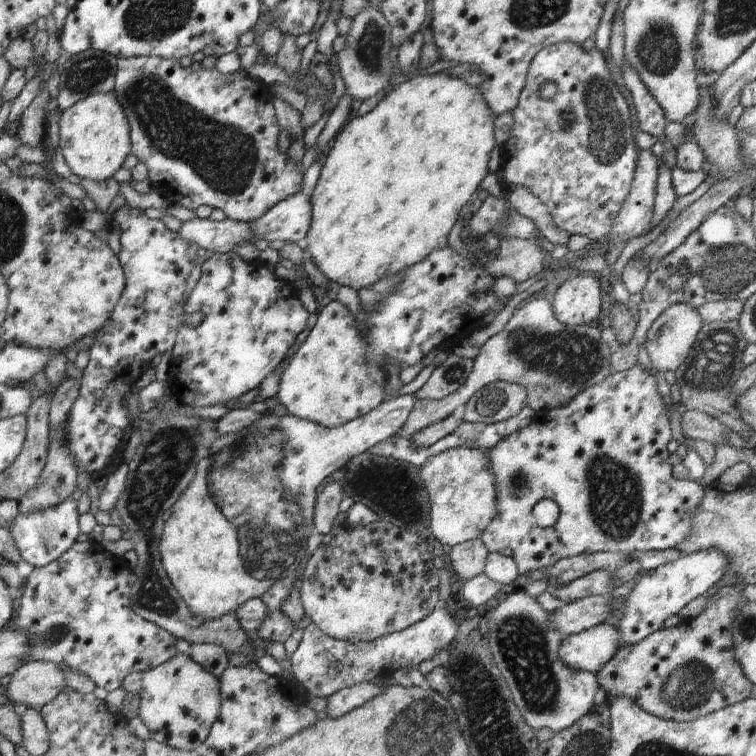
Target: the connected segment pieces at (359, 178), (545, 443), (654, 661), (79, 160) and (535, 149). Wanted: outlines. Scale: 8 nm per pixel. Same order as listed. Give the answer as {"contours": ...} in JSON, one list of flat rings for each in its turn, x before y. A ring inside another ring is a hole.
{"contours":[[[448,73,413,75,409,80,387,89,386,96,372,111,353,118,347,125,340,128,321,169,319,181,313,191,309,192,312,201,312,220,306,242,308,242,307,250,311,254,312,262,331,282,337,282,341,286,352,287,358,291,374,285,388,275,402,273,407,268,422,262,433,250,448,245,448,233,456,224,460,210,468,200,473,199,472,194,478,190,480,182,489,173,490,152,497,146,494,138,495,119,495,114,488,108,488,103,484,100,478,86,468,85,463,79]],[[639,364,634,365,630,370,612,373,602,382,580,391,580,394,577,394,564,406,536,411,536,416,532,418,530,426,513,432,510,436,496,444,496,446,490,448,488,456,495,474,497,513,492,522,486,527,486,530,481,534,480,540,484,543,486,550,489,553,498,553,498,550,501,548,510,548,512,550,512,558,515,560,518,572,522,578,528,572,532,572,532,570,551,567,560,559,578,556,579,554,594,554,604,551,631,553,634,550,666,550,666,548,674,548,683,540,686,540,692,528,696,509,699,508,702,497,705,495,704,486,694,480,683,481,674,478,673,467,668,463,670,453,667,446,668,442,672,440,672,431,670,431,670,421,666,416,667,411,665,402,658,393,656,378],[542,499,553,500,558,505,560,511,558,520,556,524,549,527,531,526,529,516,533,510,533,505]],[[743,584,722,586,716,594,708,598,706,609,698,616,683,618,676,626,657,630,636,644,622,644,612,660,595,674,599,685,609,697,628,697,642,710,676,722,692,721,746,700,751,696,753,684,736,660,731,635,732,623,747,602,742,593,745,587]],[[113,92,94,93,61,111,59,145,56,152,64,156,70,170,82,178,104,181,123,166,130,164,130,125,123,106]],[[566,41,544,47,531,60,525,85,520,93,517,107,511,112,514,118,514,125,509,140,501,146,500,168,503,172,504,182,508,182,508,189,516,185,525,186,538,200,541,200,549,210,551,219,556,226,572,235,586,235,590,240,602,240,612,230,614,219,620,212,625,198,631,189,632,181,640,149,632,136,630,111,626,99,620,89,612,80,610,70,604,61,604,55,596,47,590,51,582,48,582,45],[544,82,554,82,557,86,554,97,545,99,539,96,540,86]]]}

